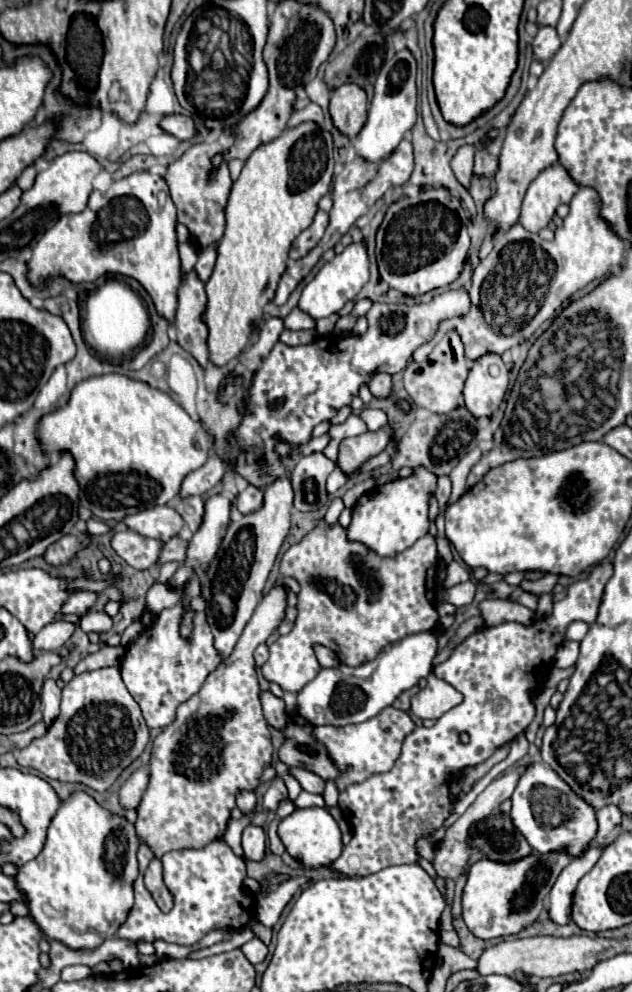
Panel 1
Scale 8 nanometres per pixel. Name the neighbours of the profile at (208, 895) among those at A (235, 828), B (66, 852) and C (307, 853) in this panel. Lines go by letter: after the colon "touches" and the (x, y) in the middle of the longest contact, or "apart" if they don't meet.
A: touches (231, 849)
B: touches (133, 890)
C: apart

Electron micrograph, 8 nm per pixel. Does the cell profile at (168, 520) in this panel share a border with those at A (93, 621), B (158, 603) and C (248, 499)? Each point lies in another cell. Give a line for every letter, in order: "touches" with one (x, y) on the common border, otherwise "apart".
A: apart
B: apart
C: apart

